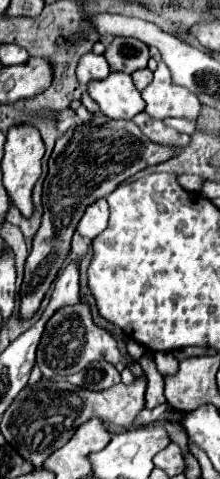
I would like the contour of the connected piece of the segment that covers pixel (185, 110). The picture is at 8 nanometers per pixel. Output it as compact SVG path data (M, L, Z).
M159 62L153 82L141 92L145 100L145 112L151 118L163 120L167 116L185 118L189 122L199 122L201 102L181 86L171 82L171 74L163 62Z

